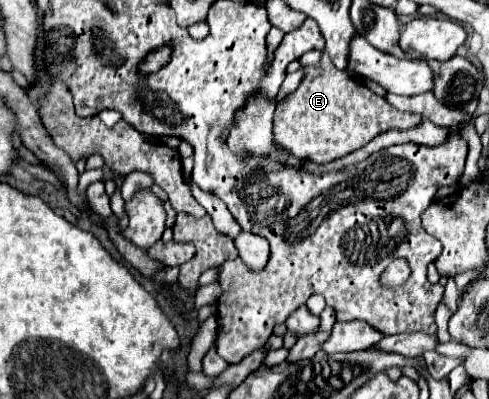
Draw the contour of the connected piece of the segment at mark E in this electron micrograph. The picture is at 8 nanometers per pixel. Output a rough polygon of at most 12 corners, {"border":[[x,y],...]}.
{"border":[[325,52],[277,106],[275,142],[325,164],[419,114]]}

